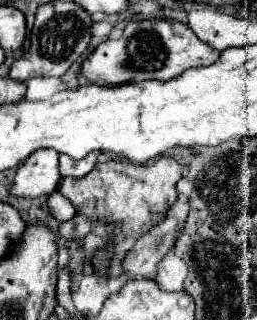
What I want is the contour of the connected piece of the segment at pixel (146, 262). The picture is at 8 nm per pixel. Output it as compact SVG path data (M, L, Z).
M166 217L150 233L138 237L134 247L128 251L122 261L122 269L130 277L148 277L154 279L158 273L160 261L174 249L178 235L178 219Z

